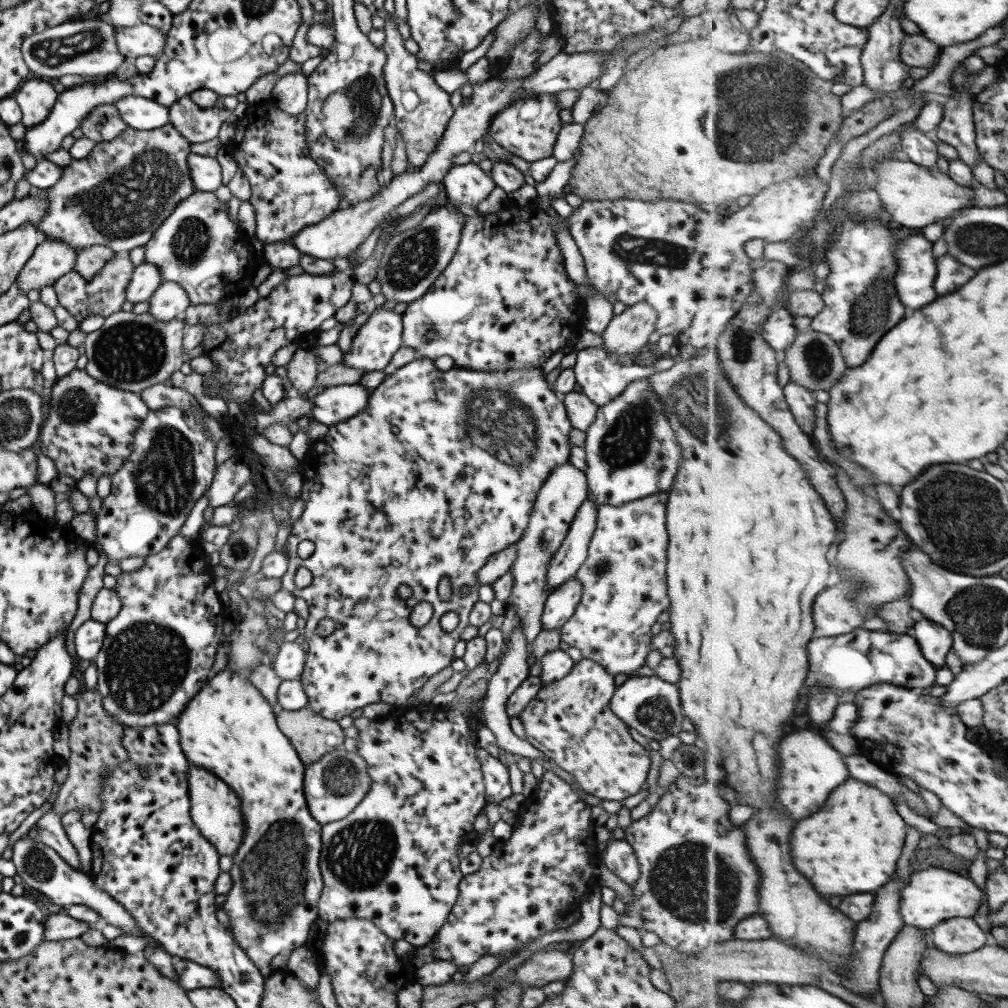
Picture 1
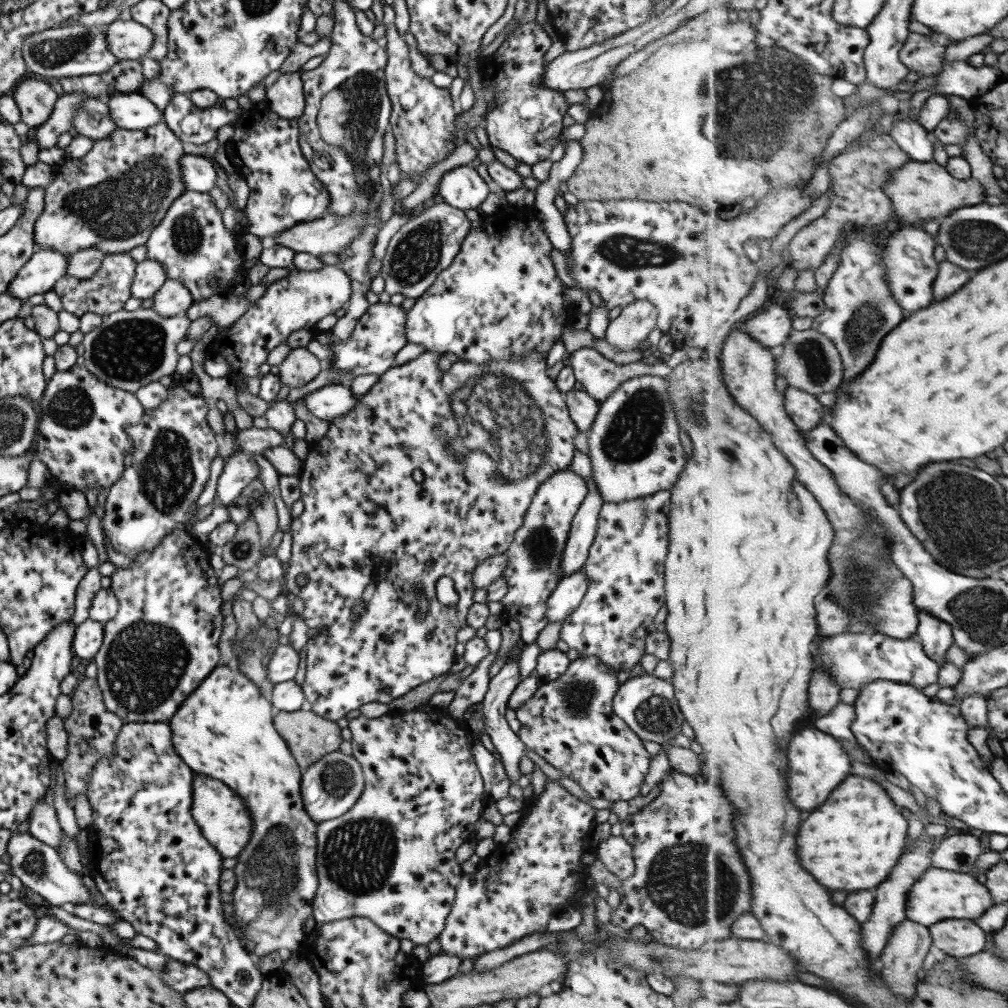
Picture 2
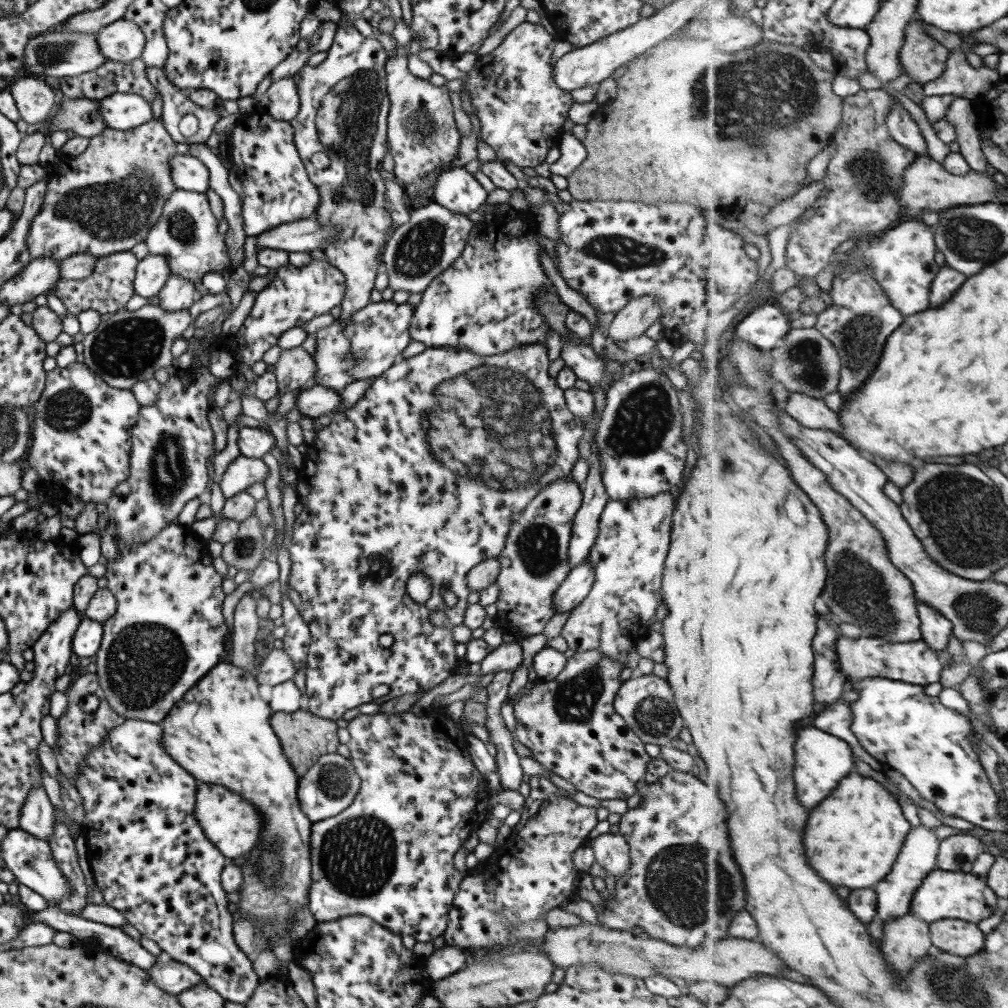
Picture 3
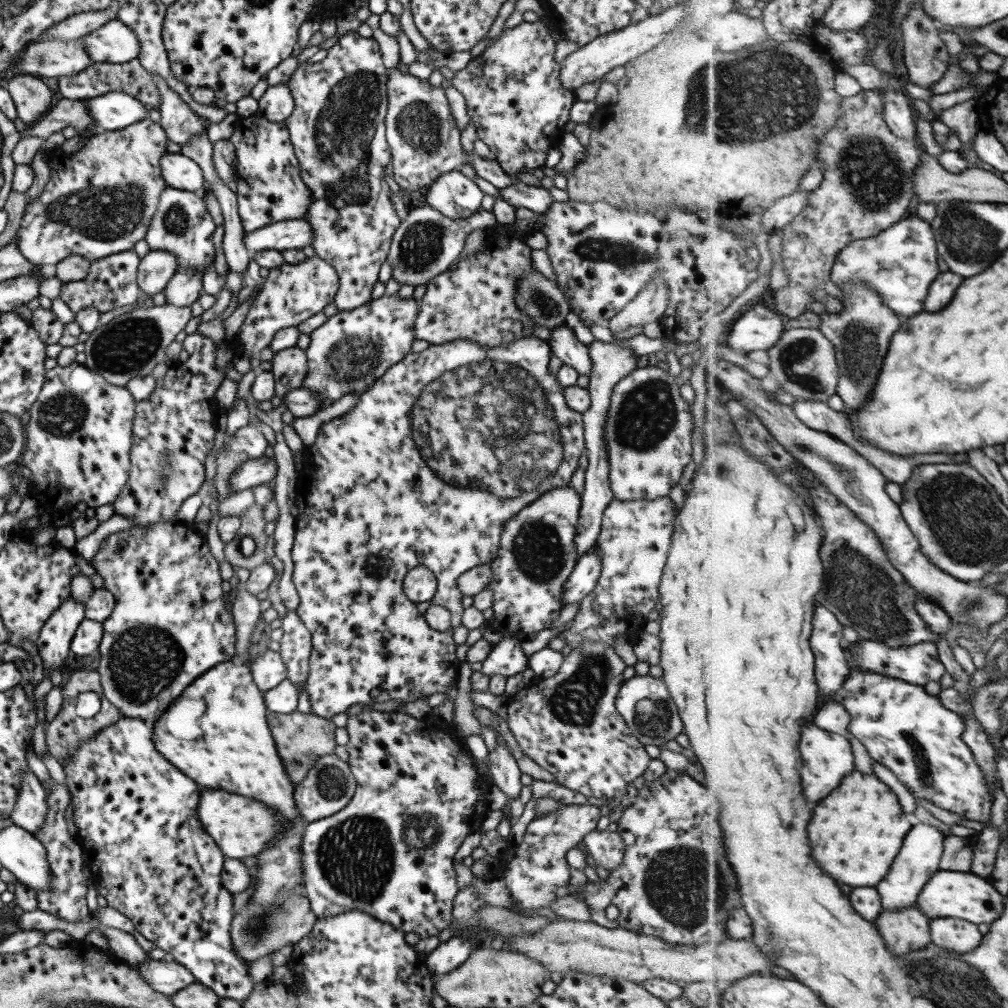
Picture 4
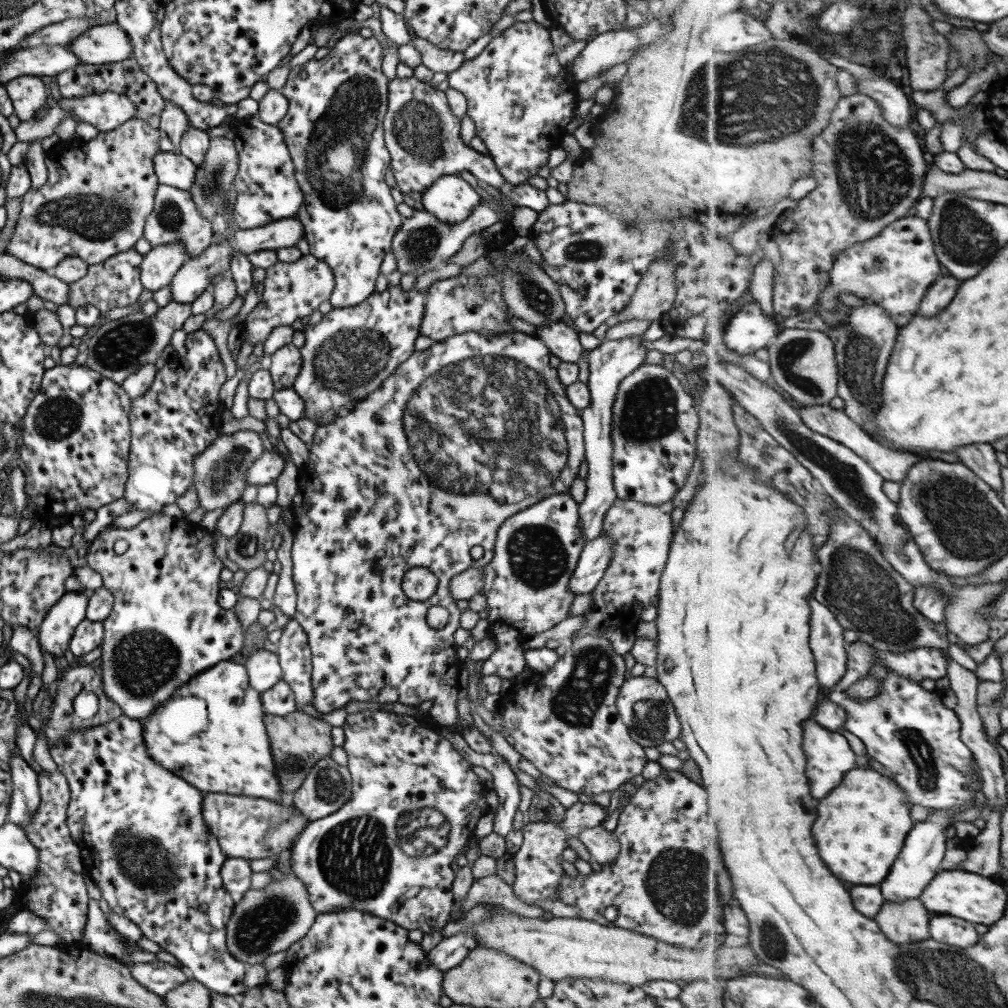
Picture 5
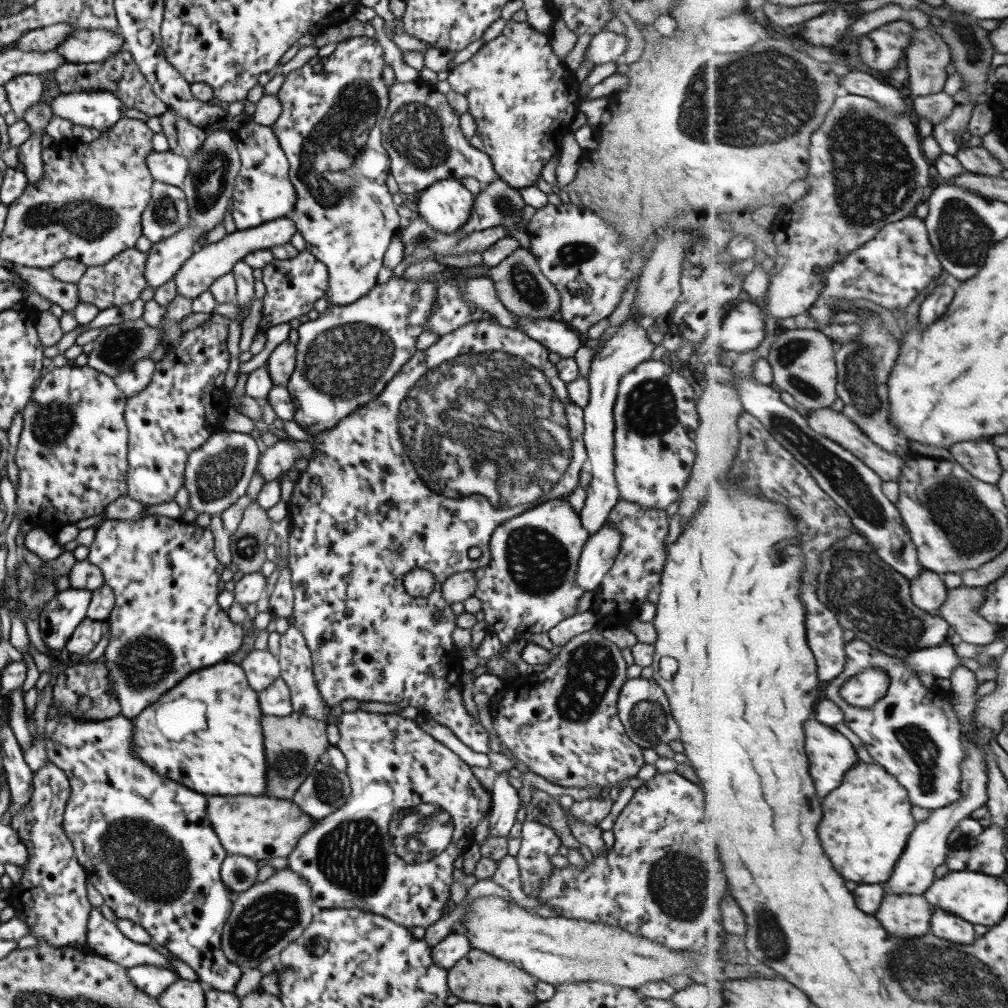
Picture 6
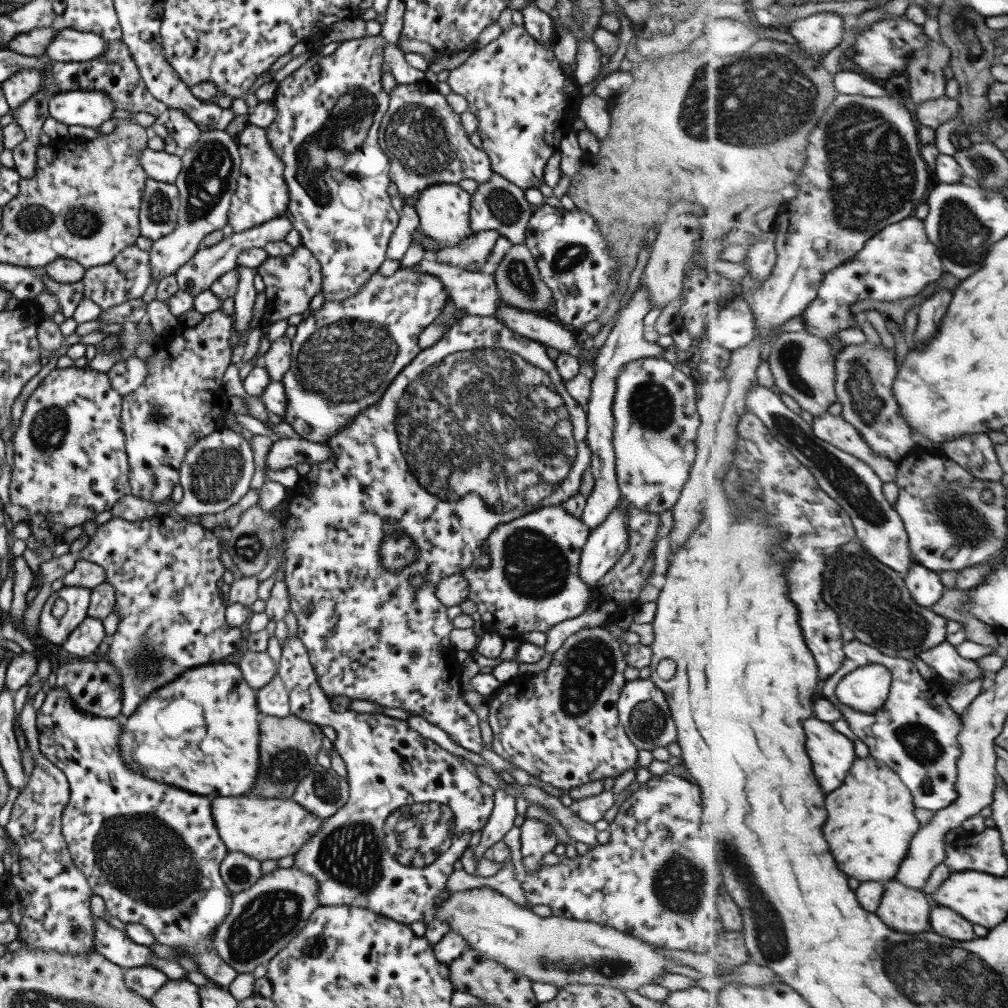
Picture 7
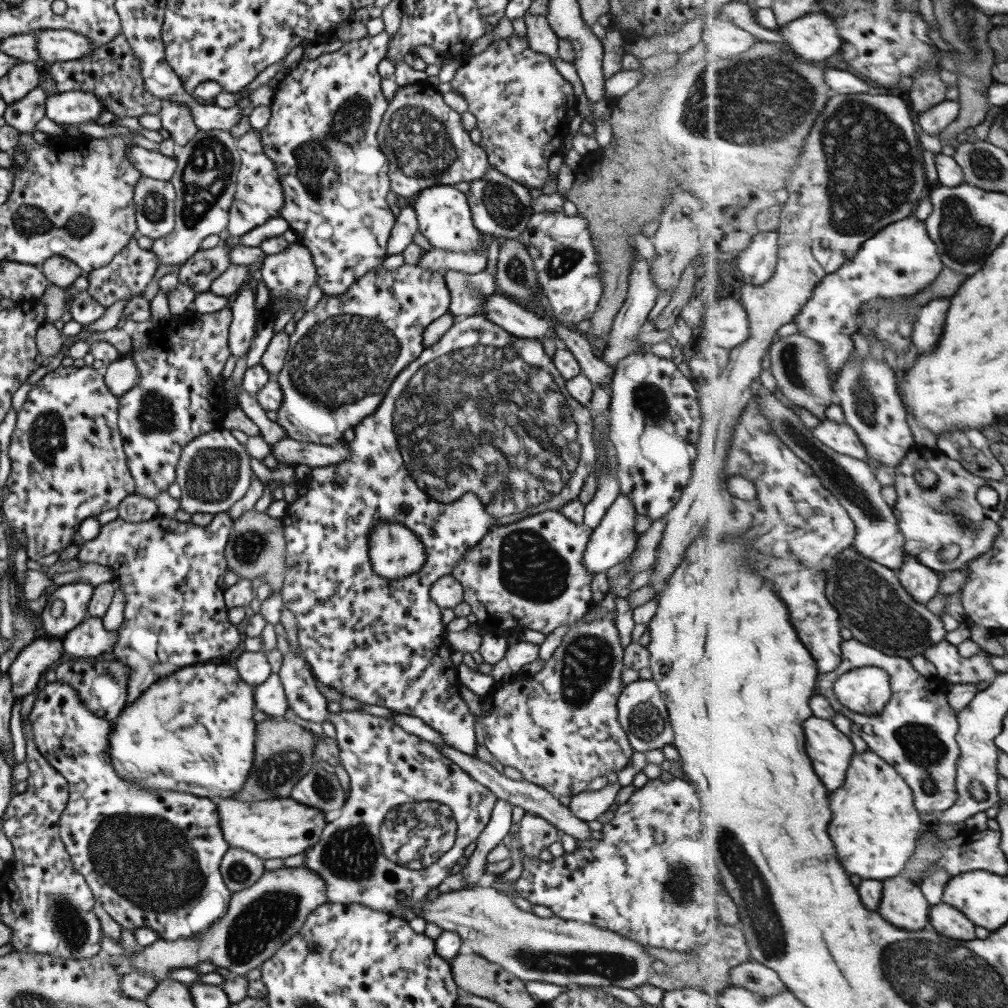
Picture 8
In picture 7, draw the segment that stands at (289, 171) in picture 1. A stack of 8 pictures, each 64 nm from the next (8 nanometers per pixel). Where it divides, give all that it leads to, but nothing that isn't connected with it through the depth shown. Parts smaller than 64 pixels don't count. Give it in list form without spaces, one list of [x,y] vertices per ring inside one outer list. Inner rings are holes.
[[[248,123],[232,138],[240,156],[240,167],[236,188],[230,198],[227,223],[231,226],[233,233],[238,233],[272,218],[281,217],[287,210],[289,197],[287,197],[288,189],[283,179],[283,162],[271,149],[267,141],[267,131],[263,127]]]

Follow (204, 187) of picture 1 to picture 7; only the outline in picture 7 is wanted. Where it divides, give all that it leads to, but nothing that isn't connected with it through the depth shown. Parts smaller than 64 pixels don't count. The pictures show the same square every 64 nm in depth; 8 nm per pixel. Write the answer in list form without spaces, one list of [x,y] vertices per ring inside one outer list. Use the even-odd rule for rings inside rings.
[[[145,148],[139,152],[139,165],[150,180],[174,184],[181,170],[181,157]]]

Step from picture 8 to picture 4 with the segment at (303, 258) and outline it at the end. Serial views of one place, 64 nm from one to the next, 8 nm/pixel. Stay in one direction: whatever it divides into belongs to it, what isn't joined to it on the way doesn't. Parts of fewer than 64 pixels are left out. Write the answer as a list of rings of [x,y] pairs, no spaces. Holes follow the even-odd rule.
[[[317,256],[306,257],[303,262],[299,261],[297,264],[279,264],[268,269],[264,279],[257,295],[251,299],[247,314],[236,332],[237,340],[241,340],[249,359],[258,357],[259,352],[269,346],[277,330],[289,326],[296,327],[312,314],[322,312],[327,304],[333,302],[333,296],[339,286],[339,277],[335,269]]]

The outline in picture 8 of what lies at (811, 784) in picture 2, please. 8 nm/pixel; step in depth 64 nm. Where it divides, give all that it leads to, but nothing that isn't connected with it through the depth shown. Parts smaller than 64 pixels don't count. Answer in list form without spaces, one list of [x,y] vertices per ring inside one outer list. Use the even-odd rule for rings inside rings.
[[[811,716],[807,720],[807,752],[819,770],[819,778],[827,790],[837,790],[847,778],[854,758],[855,746],[831,720]]]

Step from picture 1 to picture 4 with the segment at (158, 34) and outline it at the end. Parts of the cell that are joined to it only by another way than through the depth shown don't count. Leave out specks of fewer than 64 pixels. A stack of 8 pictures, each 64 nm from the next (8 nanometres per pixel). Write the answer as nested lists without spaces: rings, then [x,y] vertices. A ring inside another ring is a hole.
[[[119,19],[105,22],[82,38],[92,63],[121,64],[139,53],[138,39],[131,27]]]

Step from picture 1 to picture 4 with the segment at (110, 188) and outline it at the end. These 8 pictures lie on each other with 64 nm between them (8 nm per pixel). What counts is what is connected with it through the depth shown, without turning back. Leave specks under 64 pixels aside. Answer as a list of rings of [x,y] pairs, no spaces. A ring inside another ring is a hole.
[[[148,117],[121,129],[92,134],[73,154],[52,150],[46,160],[49,177],[47,185],[37,200],[26,204],[15,235],[21,255],[32,265],[53,266],[69,255],[81,255],[94,261],[131,249],[135,242],[144,238],[151,216],[155,214],[159,194],[166,190],[159,158],[167,153],[165,131],[158,122]]]

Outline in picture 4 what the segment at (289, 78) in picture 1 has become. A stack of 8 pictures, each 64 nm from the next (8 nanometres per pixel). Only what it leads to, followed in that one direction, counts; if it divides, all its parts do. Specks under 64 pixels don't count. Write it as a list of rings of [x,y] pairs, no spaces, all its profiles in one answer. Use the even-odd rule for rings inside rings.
[[[287,83],[268,86],[257,102],[267,121],[279,123],[293,112],[293,97]]]

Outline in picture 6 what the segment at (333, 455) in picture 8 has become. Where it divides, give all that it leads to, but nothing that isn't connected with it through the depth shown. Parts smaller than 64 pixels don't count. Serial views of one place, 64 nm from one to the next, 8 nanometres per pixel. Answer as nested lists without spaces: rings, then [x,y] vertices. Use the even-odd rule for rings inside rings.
[[[279,440],[273,446],[267,447],[264,452],[260,452],[255,474],[259,472],[265,483],[276,480],[281,472],[289,470],[293,461],[302,455],[307,460],[312,456],[310,441]]]

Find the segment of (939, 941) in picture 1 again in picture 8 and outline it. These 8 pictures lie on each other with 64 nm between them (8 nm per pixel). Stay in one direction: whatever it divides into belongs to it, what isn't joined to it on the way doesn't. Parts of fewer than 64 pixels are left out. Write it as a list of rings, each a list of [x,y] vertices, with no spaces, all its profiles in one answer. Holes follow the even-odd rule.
[[[946,903],[934,905],[930,912],[930,925],[938,933],[959,941],[973,941],[975,936],[975,924],[967,918],[966,914],[959,912],[953,906]]]

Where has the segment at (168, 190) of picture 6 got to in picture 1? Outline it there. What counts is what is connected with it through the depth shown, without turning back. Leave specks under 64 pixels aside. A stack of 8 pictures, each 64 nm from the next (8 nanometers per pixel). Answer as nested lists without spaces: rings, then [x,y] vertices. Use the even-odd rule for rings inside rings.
[[[214,192],[189,194],[177,202],[171,214],[151,234],[144,244],[144,262],[159,270],[162,281],[175,282],[189,298],[191,306],[219,304],[231,292],[239,292],[239,284],[249,278],[251,252],[249,238],[229,219],[227,203],[219,203]]]

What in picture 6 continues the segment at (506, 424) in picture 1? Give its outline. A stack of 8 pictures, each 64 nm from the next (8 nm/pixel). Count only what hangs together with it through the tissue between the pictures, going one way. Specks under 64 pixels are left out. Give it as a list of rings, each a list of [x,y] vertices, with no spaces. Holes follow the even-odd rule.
[[[495,319],[469,322],[439,337],[427,349],[415,351],[370,402],[344,416],[336,426],[319,432],[311,438],[312,456],[308,459],[309,464],[305,471],[298,472],[286,506],[290,525],[287,567],[289,567],[289,581],[293,587],[291,615],[295,621],[294,626],[305,639],[310,652],[317,692],[329,709],[347,698],[395,704],[399,709],[405,706],[415,708],[421,706],[421,713],[441,726],[451,729],[451,732],[473,752],[483,754],[489,752],[489,739],[485,728],[467,714],[461,702],[460,675],[463,673],[460,665],[461,656],[451,640],[451,632],[456,627],[456,615],[451,613],[451,605],[441,597],[441,584],[451,574],[474,571],[490,561],[489,540],[499,524],[518,516],[530,506],[537,506],[549,499],[566,498],[578,485],[579,470],[586,466],[586,451],[582,438],[584,432],[582,410],[569,401],[566,384],[558,377],[556,366],[547,359],[547,353],[548,350],[542,344],[527,337],[523,331],[501,327]],[[489,448],[499,448],[499,450],[489,450]],[[471,546],[479,547],[481,551],[479,558],[471,559],[467,556],[467,550]],[[415,568],[429,571],[435,579],[435,586],[427,596],[413,598],[403,588],[402,576]],[[436,611],[439,611],[440,615],[437,620],[433,618]]]

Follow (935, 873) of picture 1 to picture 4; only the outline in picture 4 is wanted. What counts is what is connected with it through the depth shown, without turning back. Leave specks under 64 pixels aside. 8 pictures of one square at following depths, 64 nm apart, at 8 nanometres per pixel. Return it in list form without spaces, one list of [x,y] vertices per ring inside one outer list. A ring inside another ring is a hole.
[[[940,869],[919,894],[917,906],[921,912],[935,920],[935,918],[962,918],[965,921],[981,924],[992,923],[1003,916],[1006,909],[1003,905],[1003,896],[989,879],[982,878],[974,873],[956,872]]]

